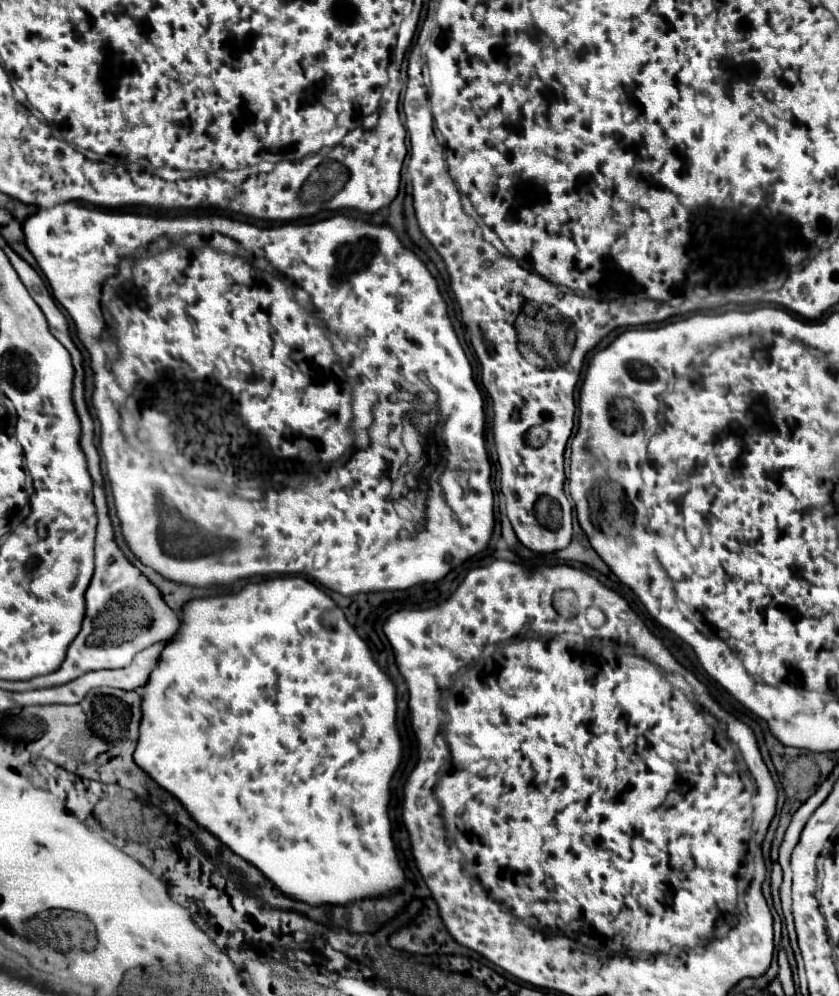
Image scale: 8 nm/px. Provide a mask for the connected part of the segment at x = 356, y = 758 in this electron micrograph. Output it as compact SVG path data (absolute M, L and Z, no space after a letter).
M275 577L261 583L247 583L237 593L221 593L187 601L179 615L179 631L159 655L147 683L141 689L141 723L133 761L167 793L171 793L189 817L207 833L217 837L235 855L255 865L273 887L295 901L311 907L349 905L359 899L387 897L405 883L399 867L389 819L389 783L401 763L403 741L397 731L397 689L387 673L381 671L369 645L357 635L345 613L317 585L303 577Z

